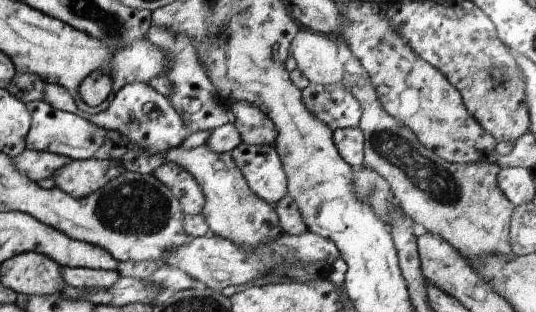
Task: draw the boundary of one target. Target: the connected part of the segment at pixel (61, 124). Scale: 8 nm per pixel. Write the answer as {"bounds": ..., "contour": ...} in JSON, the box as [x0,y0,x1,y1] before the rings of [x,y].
{"bounds":[25,100,150,161],"contour":[[[42,100],[28,102],[26,107],[31,113],[31,126],[25,139],[26,148],[29,150],[42,150],[43,152],[66,156],[73,160],[96,158],[121,161],[127,155],[127,151],[150,155],[146,149],[137,147],[134,142],[131,142],[127,135],[121,134],[119,131],[110,131],[98,127],[95,123],[79,115],[54,109],[49,103]]]}

